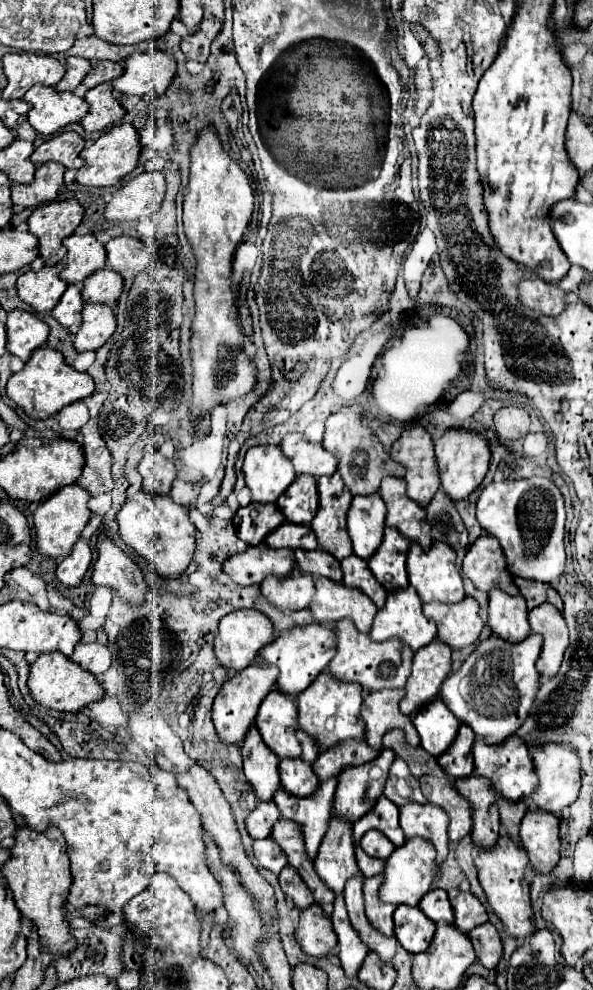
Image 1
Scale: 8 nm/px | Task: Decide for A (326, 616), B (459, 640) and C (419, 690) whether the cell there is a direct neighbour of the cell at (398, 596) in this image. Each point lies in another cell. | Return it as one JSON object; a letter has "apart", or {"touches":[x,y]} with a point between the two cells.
{"A":{"touches":[373,620]},"B":{"touches":[430,618]},"C":{"touches":[425,644]}}

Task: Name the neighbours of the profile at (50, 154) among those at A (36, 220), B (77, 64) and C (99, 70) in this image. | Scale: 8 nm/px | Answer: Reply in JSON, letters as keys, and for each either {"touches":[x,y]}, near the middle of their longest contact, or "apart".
{"A":"apart","B":"apart","C":"apart"}

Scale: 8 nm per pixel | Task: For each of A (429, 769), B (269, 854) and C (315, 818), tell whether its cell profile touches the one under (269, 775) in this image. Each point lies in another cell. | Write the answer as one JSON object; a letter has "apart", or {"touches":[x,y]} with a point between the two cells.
{"A":"apart","B":"apart","C":{"touches":[274,792]}}

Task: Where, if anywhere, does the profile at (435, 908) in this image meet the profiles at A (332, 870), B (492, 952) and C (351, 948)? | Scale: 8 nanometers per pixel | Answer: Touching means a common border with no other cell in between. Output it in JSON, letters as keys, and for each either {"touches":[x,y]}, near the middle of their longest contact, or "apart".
{"A":"apart","B":"apart","C":"apart"}

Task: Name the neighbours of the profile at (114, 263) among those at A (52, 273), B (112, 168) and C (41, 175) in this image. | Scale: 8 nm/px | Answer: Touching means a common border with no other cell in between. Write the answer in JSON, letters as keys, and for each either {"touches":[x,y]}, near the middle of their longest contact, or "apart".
{"A":"apart","B":"apart","C":"apart"}

